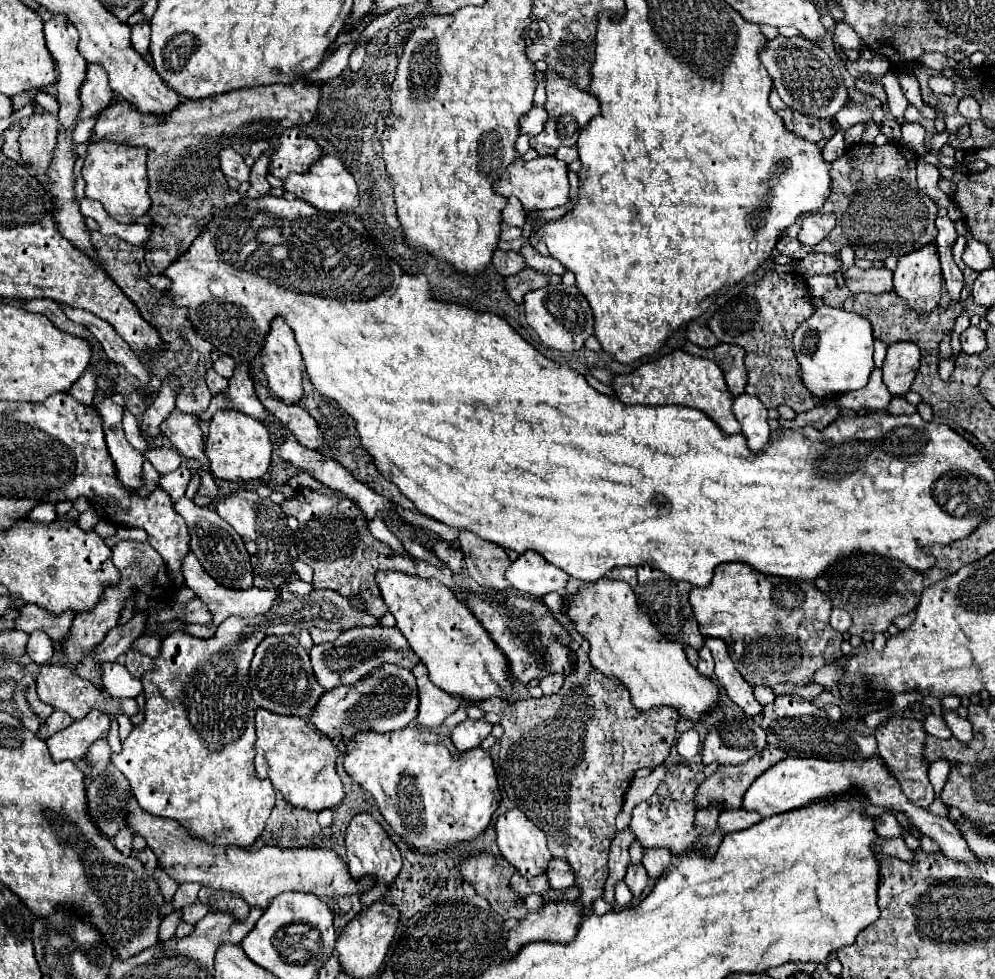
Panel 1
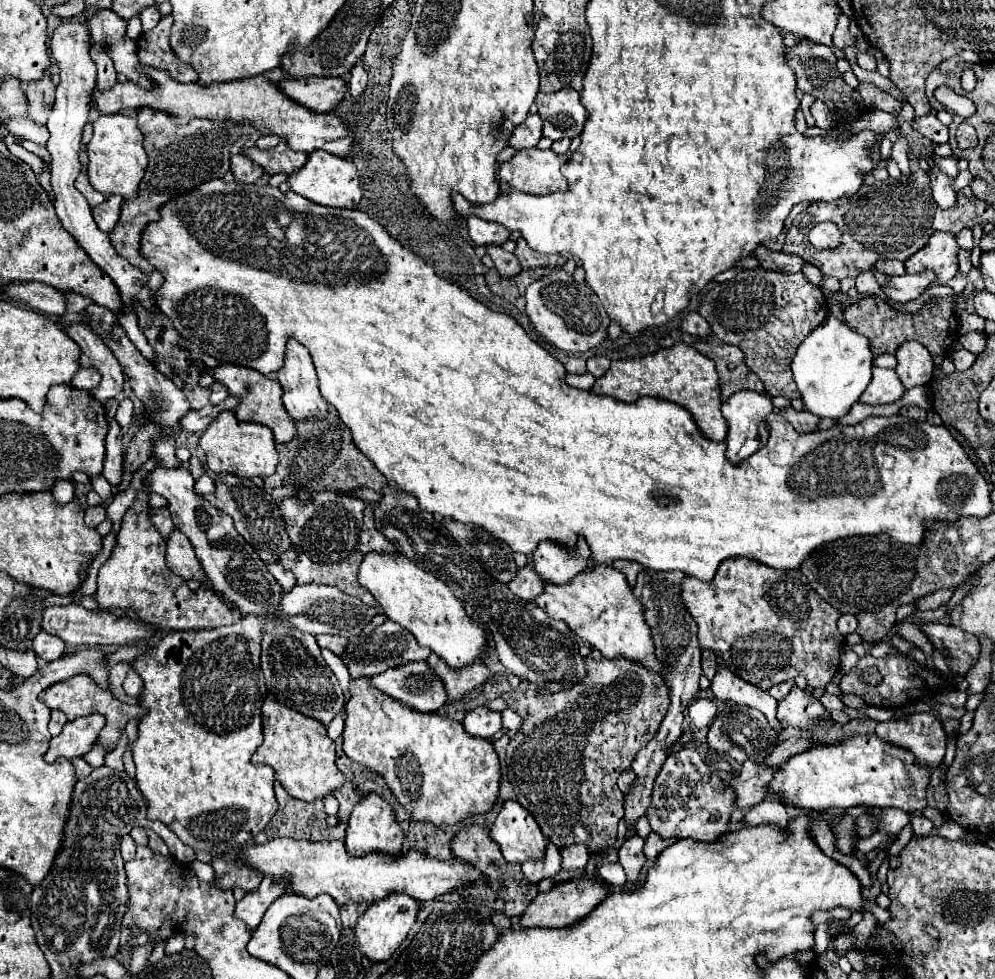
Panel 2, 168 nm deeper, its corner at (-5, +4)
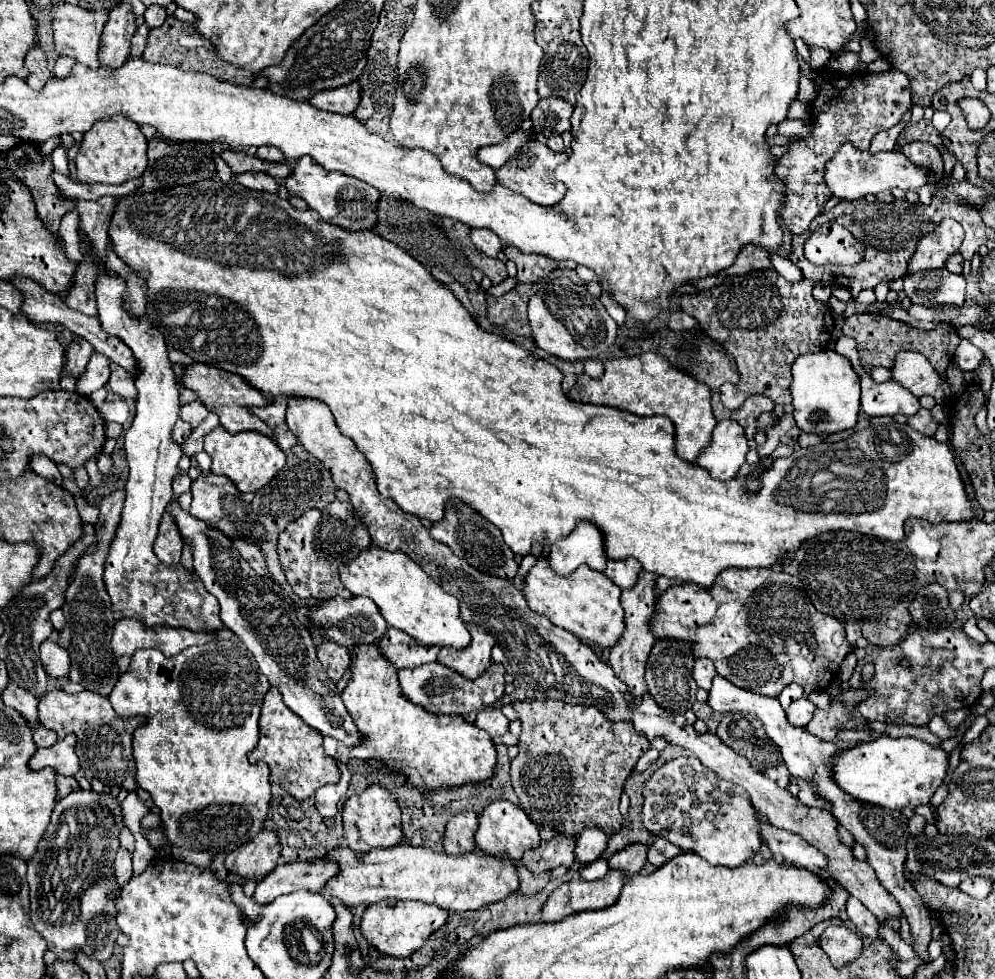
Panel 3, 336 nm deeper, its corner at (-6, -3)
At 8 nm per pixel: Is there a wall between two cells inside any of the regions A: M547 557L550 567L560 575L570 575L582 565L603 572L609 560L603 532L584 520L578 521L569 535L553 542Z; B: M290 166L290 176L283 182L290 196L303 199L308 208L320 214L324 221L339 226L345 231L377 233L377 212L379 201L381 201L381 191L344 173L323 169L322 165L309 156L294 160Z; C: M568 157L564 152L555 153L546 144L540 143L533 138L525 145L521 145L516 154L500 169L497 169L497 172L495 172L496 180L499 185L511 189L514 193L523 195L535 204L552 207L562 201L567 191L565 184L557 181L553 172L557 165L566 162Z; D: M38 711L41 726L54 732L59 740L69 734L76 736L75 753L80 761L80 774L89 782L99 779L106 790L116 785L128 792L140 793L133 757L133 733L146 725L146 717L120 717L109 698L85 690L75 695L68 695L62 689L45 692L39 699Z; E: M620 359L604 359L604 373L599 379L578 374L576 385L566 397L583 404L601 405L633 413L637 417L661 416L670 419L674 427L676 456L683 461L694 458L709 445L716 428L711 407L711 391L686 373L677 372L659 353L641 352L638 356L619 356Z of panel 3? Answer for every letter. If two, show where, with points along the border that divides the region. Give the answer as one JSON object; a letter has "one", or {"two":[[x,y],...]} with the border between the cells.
{"A":"one","B":"one","C":"one","D":"one","E":"one"}

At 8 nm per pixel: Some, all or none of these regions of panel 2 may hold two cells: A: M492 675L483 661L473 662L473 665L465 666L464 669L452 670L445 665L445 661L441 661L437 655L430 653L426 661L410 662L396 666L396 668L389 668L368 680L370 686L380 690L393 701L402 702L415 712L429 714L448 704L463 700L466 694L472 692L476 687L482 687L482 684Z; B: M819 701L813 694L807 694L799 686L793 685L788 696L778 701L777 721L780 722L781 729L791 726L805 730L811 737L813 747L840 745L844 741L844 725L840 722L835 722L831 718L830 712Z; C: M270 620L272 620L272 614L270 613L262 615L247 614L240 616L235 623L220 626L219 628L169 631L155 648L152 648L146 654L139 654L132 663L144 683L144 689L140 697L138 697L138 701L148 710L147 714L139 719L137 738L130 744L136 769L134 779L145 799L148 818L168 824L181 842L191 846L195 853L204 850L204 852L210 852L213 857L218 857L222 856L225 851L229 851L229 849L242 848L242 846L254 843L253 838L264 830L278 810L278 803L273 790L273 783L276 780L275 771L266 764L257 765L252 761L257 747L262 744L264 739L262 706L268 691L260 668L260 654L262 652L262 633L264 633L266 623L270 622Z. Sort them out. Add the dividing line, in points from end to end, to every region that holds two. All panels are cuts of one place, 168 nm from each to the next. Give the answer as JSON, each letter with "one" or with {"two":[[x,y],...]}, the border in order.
{"A":{"two":[[426,661],[428,668],[440,680],[448,703]]},"B":"one","C":"one"}

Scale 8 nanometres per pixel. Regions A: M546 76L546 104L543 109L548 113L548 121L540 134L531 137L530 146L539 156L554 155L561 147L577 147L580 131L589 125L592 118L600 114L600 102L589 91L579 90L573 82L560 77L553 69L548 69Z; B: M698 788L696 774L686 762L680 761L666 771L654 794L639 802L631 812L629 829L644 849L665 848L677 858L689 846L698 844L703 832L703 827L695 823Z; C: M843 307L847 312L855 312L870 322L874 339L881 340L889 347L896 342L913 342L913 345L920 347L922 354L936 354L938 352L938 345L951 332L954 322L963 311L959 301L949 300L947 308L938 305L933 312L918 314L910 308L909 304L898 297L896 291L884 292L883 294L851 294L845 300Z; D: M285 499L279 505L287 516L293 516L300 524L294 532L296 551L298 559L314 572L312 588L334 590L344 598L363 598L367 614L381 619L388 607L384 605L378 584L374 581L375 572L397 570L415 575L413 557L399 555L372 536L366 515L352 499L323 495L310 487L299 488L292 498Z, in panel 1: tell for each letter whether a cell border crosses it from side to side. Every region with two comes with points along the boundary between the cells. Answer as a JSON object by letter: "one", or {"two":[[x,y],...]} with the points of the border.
{"A":"one","B":"one","C":"one","D":"one"}

